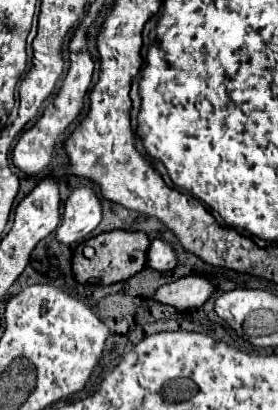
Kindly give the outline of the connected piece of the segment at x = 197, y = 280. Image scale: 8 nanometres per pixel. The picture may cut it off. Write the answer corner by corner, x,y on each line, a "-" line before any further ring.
181,277
173,283
159,287
153,293
153,299
163,305
171,305
175,309
195,309
201,307
209,295
213,293
213,285
201,277

